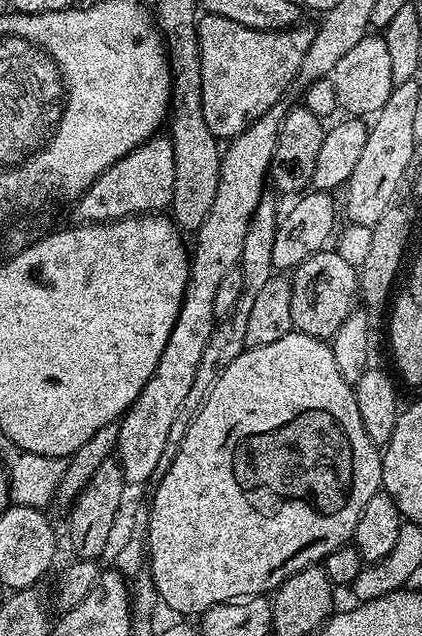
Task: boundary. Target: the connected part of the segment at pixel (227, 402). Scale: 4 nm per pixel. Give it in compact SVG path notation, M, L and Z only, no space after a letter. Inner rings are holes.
M294 331L283 335L283 339L275 339L275 343L246 348L222 371L205 399L201 401L201 410L187 427L183 443L177 447L171 471L167 471L167 475L163 475L163 479L156 482L157 490L153 489L151 493L147 571L153 577L157 596L163 602L164 608L166 605L177 613L200 615L224 601L272 594L289 576L309 566L320 566L325 557L331 555L331 551L354 540L356 524L359 523L364 508L371 497L382 488L381 455L382 450L374 445L363 427L363 419L359 419L354 386L347 384L343 375L339 375L332 348L322 338Z

